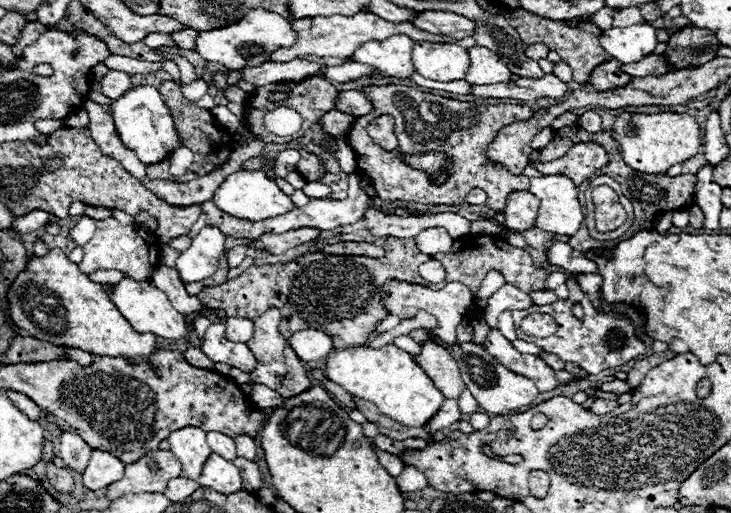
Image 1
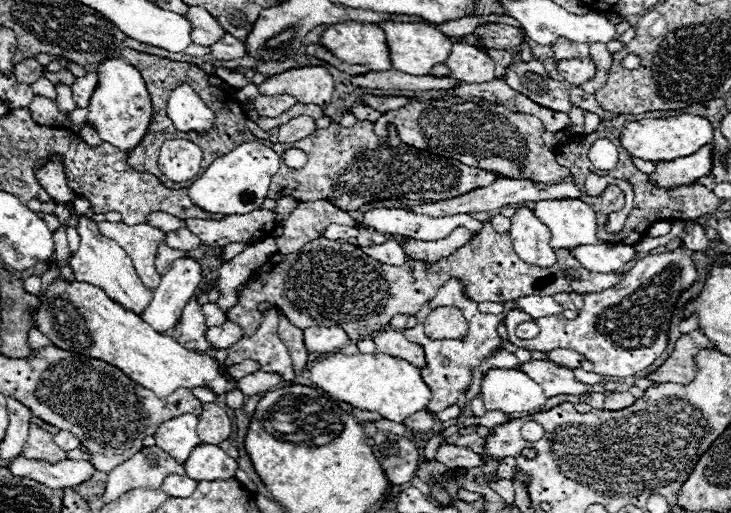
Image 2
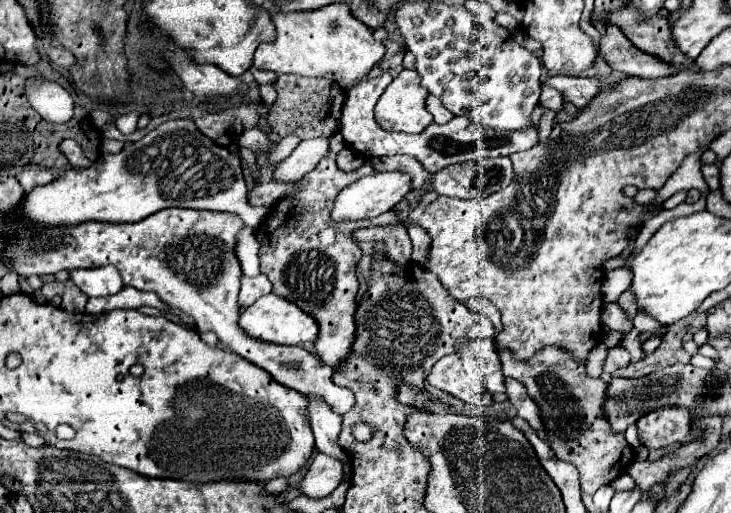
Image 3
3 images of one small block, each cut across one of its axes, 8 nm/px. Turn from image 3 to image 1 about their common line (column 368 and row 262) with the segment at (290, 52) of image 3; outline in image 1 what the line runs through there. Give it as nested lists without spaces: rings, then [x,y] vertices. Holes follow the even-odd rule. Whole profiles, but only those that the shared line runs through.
[[[60,248],[50,250],[42,258],[30,258],[26,270],[18,274],[16,282],[12,282],[8,300],[12,322],[44,342],[80,348],[96,356],[122,356],[130,364],[150,362],[150,354],[158,350],[156,336],[138,334],[112,304],[102,284],[96,284],[88,274],[82,274]]]

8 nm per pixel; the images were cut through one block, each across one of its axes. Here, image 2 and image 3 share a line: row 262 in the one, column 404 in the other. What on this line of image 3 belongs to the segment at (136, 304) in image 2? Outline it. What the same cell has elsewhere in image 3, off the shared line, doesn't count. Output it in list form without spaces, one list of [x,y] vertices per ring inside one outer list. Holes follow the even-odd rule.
[[[402,70],[380,96],[374,108],[376,122],[384,130],[406,134],[422,132],[432,122],[430,112],[424,108],[426,96],[428,92],[422,88],[418,72]]]

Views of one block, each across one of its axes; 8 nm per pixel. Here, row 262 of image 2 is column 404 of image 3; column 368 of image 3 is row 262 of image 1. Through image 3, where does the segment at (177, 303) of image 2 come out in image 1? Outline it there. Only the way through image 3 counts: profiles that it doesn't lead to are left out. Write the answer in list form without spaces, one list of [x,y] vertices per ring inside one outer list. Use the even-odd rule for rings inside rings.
[[[202,228],[200,234],[192,238],[190,248],[180,252],[176,260],[180,280],[190,284],[210,278],[218,270],[218,260],[224,254],[224,240],[226,236],[218,228]]]

